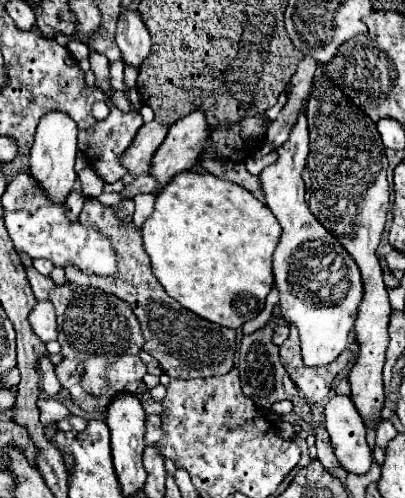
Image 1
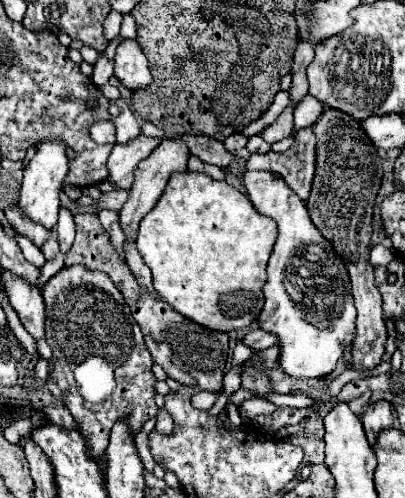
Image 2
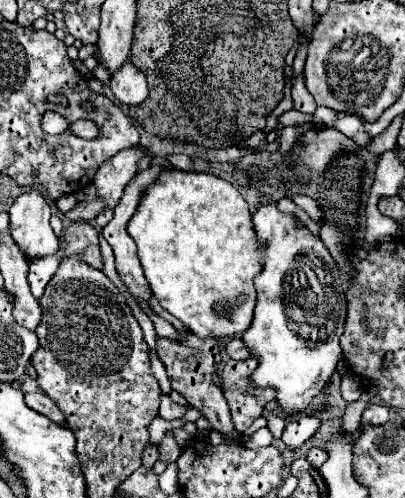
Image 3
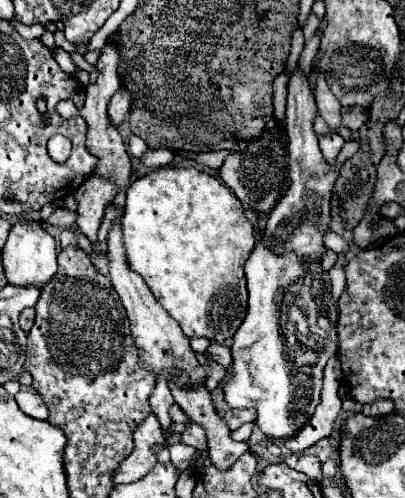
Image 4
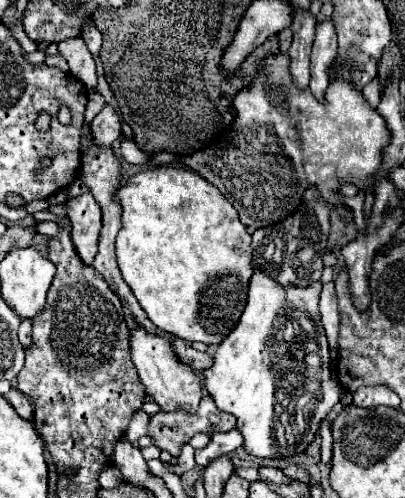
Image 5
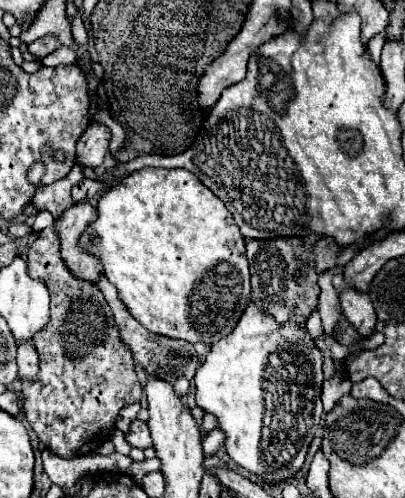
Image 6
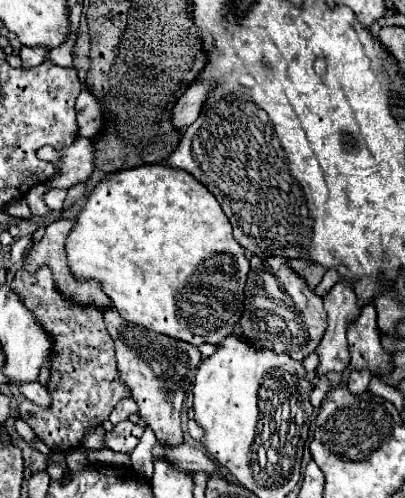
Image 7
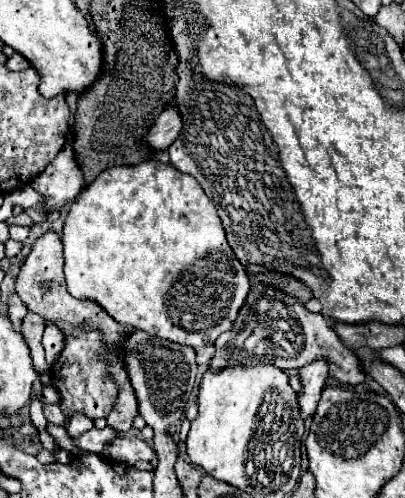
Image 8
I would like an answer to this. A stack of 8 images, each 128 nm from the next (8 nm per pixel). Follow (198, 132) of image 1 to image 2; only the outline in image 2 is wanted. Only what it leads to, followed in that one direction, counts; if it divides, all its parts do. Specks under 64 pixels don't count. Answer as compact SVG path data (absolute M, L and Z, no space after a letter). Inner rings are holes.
M178 138L178 140L162 140L160 146L138 164L138 168L134 170L134 182L130 186L130 196L126 200L126 204L120 210L120 228L126 234L126 242L136 240L136 232L138 232L138 222L146 216L148 210L152 210L152 206L158 202L158 196L162 196L168 176L172 172L184 172L186 170L186 162L188 162L188 148L186 144Z

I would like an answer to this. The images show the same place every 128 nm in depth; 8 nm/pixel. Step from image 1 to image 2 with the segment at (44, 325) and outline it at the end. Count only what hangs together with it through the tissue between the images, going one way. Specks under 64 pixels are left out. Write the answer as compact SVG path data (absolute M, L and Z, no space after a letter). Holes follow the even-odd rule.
M10 270L2 272L2 284L22 326L30 332L32 338L44 338L44 300L40 290Z

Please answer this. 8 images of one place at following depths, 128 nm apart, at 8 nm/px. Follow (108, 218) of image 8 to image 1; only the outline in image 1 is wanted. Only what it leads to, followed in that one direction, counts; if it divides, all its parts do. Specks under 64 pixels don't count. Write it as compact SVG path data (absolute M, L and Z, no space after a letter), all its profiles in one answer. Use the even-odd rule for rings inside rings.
M190 170L180 172L156 196L154 212L142 226L144 250L152 262L152 274L186 310L210 320L218 326L240 328L244 322L256 318L272 290L272 252L280 240L280 224L268 212L268 206L256 200L248 190L232 182L220 180L210 172Z

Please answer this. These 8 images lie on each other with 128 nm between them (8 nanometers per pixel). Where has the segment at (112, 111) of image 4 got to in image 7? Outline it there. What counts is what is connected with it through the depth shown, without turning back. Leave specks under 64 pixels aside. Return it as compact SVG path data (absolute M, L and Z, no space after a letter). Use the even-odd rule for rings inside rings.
M78 136L68 148L60 150L58 160L58 174L46 180L48 188L72 188L82 184L92 174L92 148L88 148L88 138Z

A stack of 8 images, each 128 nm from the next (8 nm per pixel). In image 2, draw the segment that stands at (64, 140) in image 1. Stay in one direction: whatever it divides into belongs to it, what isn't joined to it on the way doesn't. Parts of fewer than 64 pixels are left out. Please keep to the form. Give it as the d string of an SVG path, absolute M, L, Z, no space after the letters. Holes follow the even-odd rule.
M48 140L38 144L36 156L30 160L30 164L24 168L24 182L20 188L20 200L18 208L24 212L24 216L46 230L52 230L58 220L58 210L60 210L60 190L62 182L68 174L68 156L66 156L66 144L60 140Z

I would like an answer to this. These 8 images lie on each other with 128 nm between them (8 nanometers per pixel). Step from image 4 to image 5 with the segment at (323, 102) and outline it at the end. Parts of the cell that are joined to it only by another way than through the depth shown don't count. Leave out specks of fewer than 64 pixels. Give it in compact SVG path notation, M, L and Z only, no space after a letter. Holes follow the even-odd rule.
M328 18L324 22L316 24L316 40L312 46L312 60L310 60L310 90L312 94L322 100L324 90L328 86L328 66L334 62L338 50L338 40L336 40L336 30L334 22Z

